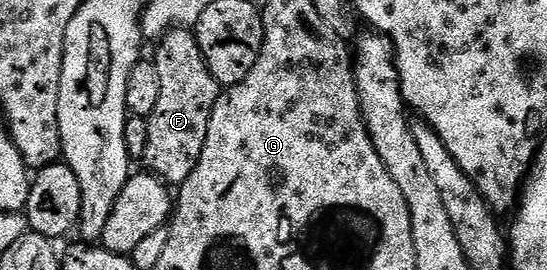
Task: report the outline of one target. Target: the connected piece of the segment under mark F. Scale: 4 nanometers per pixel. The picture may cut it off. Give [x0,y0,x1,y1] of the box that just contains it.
[142,27,222,185]

